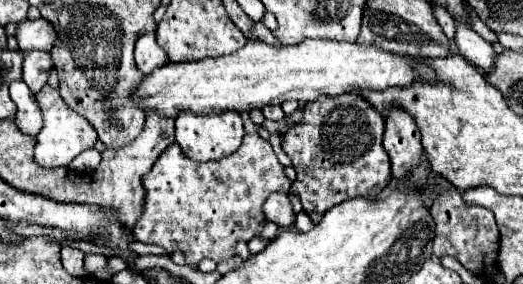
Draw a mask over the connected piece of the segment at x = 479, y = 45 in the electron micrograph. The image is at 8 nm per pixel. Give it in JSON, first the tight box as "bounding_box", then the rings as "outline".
{"bounding_box":[455,23,495,67],"outline":[[[457,23],[455,43],[459,53],[477,67],[491,67],[491,55],[495,55],[491,43],[487,43],[481,35],[477,35],[467,23]]]}

